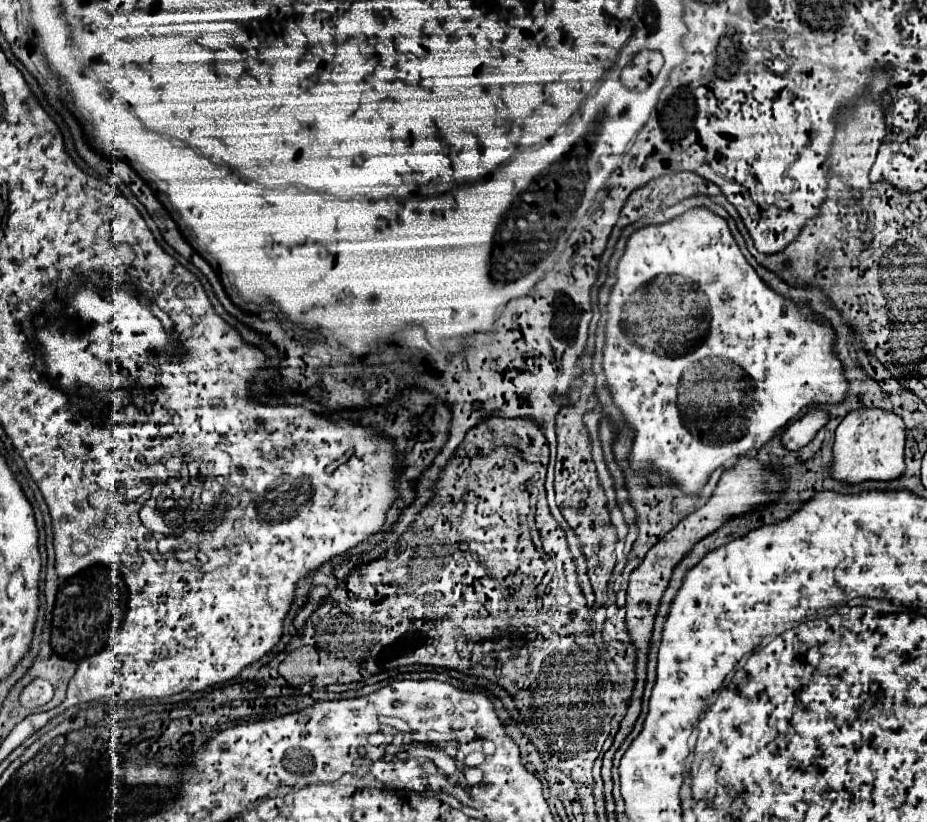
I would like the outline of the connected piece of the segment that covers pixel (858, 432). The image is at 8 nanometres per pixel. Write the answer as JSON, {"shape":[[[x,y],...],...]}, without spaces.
{"shape":[[[862,406],[858,410],[852,410],[844,416],[840,426],[836,428],[830,476],[846,484],[862,484],[866,480],[876,482],[896,480],[906,472],[904,446],[906,446],[906,426],[900,416],[880,408]]]}

